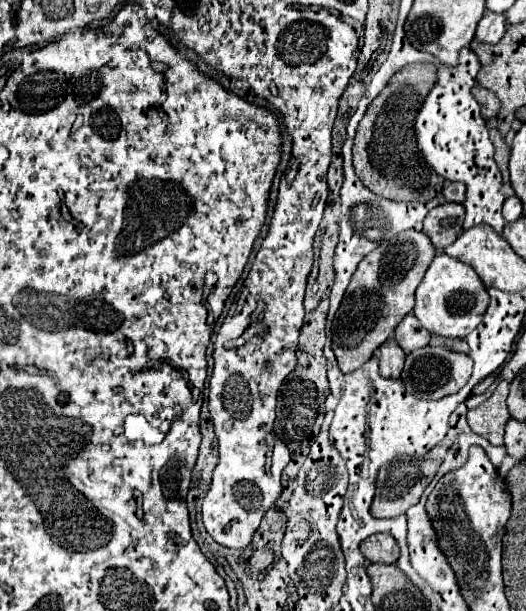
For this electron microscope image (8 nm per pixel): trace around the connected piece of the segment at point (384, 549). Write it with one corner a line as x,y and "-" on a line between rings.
375,534
361,542
361,554
367,562
383,562
383,564
395,564
397,562
397,542
391,534

